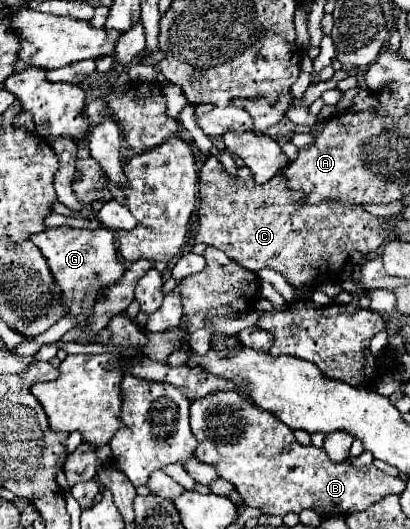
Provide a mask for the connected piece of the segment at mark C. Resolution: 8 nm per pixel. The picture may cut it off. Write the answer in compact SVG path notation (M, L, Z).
M212 154L206 158L200 169L200 181L198 182L198 186L201 204L200 208L198 208L200 224L198 224L198 232L196 232L196 242L204 242L204 244L208 244L208 246L214 246L214 248L224 250L228 258L232 258L234 262L238 262L240 266L244 266L244 268L248 268L248 270L272 268L272 270L280 272L280 274L286 278L286 282L288 282L290 286L294 286L294 288L320 286L320 284L324 284L324 282L340 282L340 270L342 270L342 268L346 266L346 262L350 260L352 252L360 250L362 254L374 254L374 252L386 242L386 238L388 238L388 224L386 224L386 220L368 214L368 212L366 212L364 208L360 208L360 206L344 206L344 204L336 204L336 202L332 202L332 200L320 202L320 204L314 204L314 206L312 206L312 204L298 204L302 198L300 198L298 192L294 192L294 190L290 190L290 188L286 186L286 178L284 178L284 176L274 176L270 182L258 186L258 184L254 182L254 178L252 178L252 174L250 174L248 168L240 168L238 174L232 176L224 169L218 159L215 156L212 156Z

